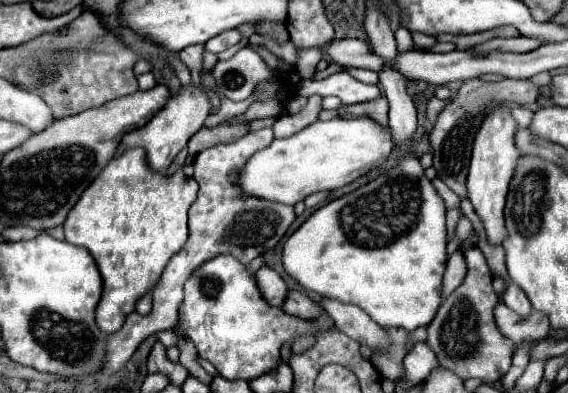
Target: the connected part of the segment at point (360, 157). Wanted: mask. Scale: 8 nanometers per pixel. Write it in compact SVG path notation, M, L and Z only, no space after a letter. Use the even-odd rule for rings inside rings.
M369 116L363 118L333 118L329 122L315 122L289 138L273 140L263 152L251 156L239 184L247 194L267 198L283 204L297 204L313 192L335 190L355 182L357 178L379 168L393 152L395 142L389 126L381 126Z

